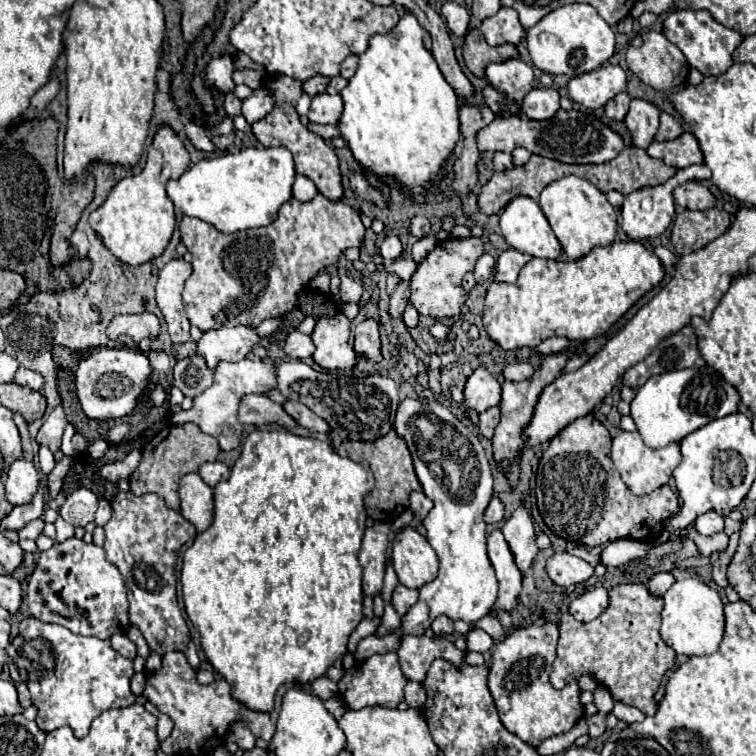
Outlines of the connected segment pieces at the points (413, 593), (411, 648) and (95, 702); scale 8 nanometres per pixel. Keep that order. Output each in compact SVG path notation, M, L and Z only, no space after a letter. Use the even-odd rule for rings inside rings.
M397 584L395 592L393 592L393 598L391 598L391 604L395 606L395 610L399 614L405 614L417 600L419 600L419 590L411 590L403 584Z
M423 634L423 636L403 636L397 650L399 664L407 680L423 682L425 674L435 658L445 658L455 666L461 666L463 652L447 636Z
M29 616L21 620L19 634L9 644L7 654L11 658L7 660L11 678L27 684L39 710L35 722L43 732L71 726L75 736L83 738L101 712L135 704L135 694L129 688L133 662L119 656L109 640L79 636L59 624L45 624Z

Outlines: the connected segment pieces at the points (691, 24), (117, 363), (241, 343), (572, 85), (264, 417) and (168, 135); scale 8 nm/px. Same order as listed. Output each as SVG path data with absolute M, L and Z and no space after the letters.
M673 10L663 20L663 34L685 54L691 68L697 68L703 76L719 76L733 64L733 50L741 44L743 36L723 24L719 24L707 10Z
M97 348L91 352L91 374L79 372L77 376L77 396L81 400L83 412L95 420L121 418L133 412L137 400L143 396L149 382L151 366L143 352L117 350L117 348Z
M253 326L219 328L203 334L203 338L197 342L197 352L205 356L209 368L215 368L221 360L243 360L259 342L261 336L255 332Z
M605 64L593 72L579 74L569 80L569 98L585 108L603 108L617 92L627 90L627 76L619 66Z
M249 394L239 404L239 422L249 426L265 426L277 424L287 430L293 430L297 422L283 410L283 406L275 404L267 394Z
M161 126L147 154L145 168L139 170L135 176L121 180L111 190L105 204L91 212L89 216L91 228L117 260L129 266L139 266L151 262L153 258L165 252L177 224L173 202L165 194L165 184L169 180L179 178L187 168L189 168L189 154L183 142L169 126Z

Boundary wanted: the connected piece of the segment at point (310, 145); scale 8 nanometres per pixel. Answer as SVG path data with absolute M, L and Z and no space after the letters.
M273 76L267 84L269 90L275 92L275 106L273 110L251 124L255 138L263 144L263 146L283 146L287 148L293 158L295 158L295 166L297 166L297 174L303 174L307 178L311 178L317 186L317 190L329 198L329 200L341 200L343 198L343 182L341 182L341 170L339 170L339 160L335 156L335 150L319 136L309 132L301 122L299 122L299 114L295 110L295 104L299 100L299 96L303 94L303 86L299 80L289 78L289 76Z

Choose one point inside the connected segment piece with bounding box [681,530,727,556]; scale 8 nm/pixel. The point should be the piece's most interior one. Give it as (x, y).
(708, 545)

